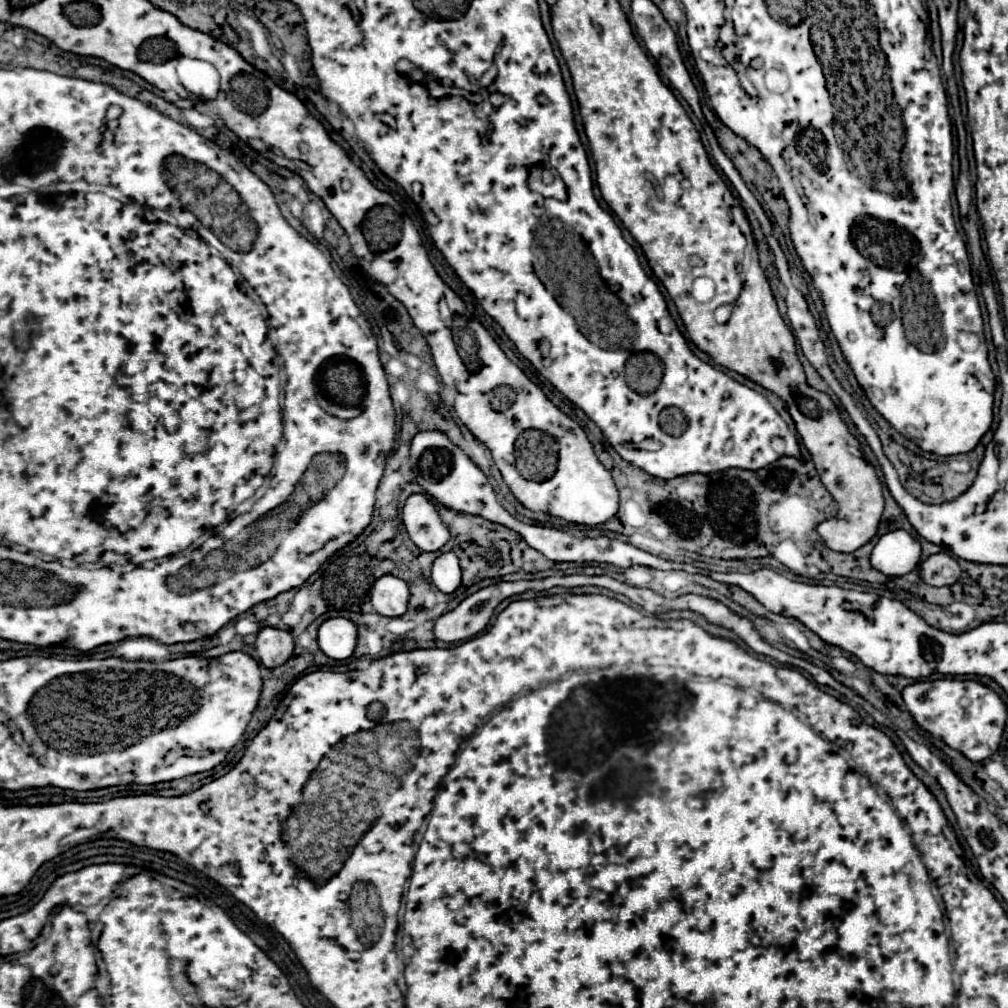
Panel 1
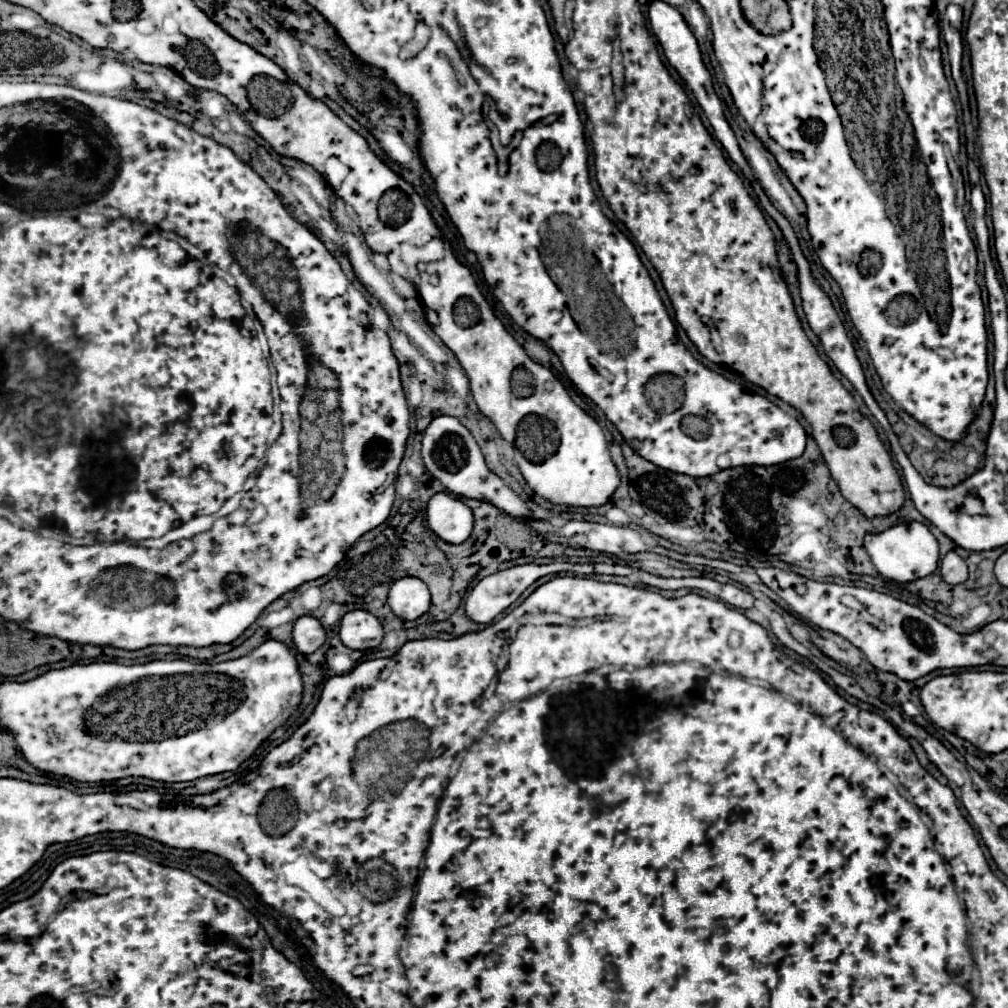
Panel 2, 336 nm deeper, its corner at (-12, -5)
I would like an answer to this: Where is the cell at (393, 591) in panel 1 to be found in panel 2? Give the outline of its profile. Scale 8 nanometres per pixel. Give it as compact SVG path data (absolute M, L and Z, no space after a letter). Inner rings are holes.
M400 578L390 588L388 604L398 618L416 620L430 608L430 590L420 578Z

